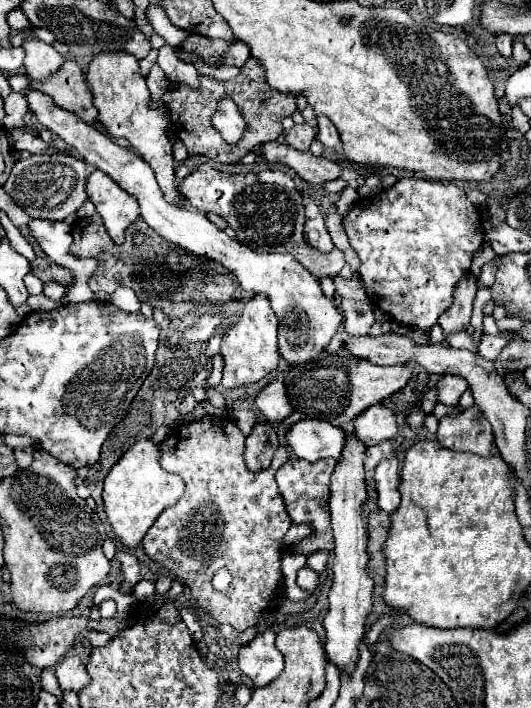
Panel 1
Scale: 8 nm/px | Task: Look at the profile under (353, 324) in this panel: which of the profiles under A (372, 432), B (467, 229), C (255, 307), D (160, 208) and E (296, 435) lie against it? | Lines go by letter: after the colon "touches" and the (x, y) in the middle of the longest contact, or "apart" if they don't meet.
A: apart
B: touches (371, 300)
C: apart
D: touches (342, 317)
E: apart

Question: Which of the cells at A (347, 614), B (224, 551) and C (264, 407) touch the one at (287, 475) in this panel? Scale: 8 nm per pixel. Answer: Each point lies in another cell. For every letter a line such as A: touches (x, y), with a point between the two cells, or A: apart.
A: touches (330, 494)
B: touches (280, 494)
C: apart

